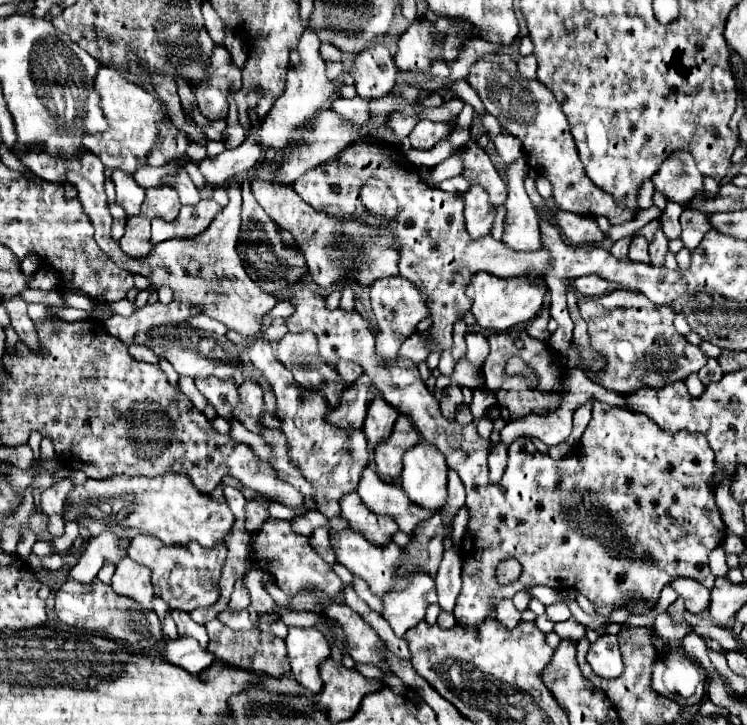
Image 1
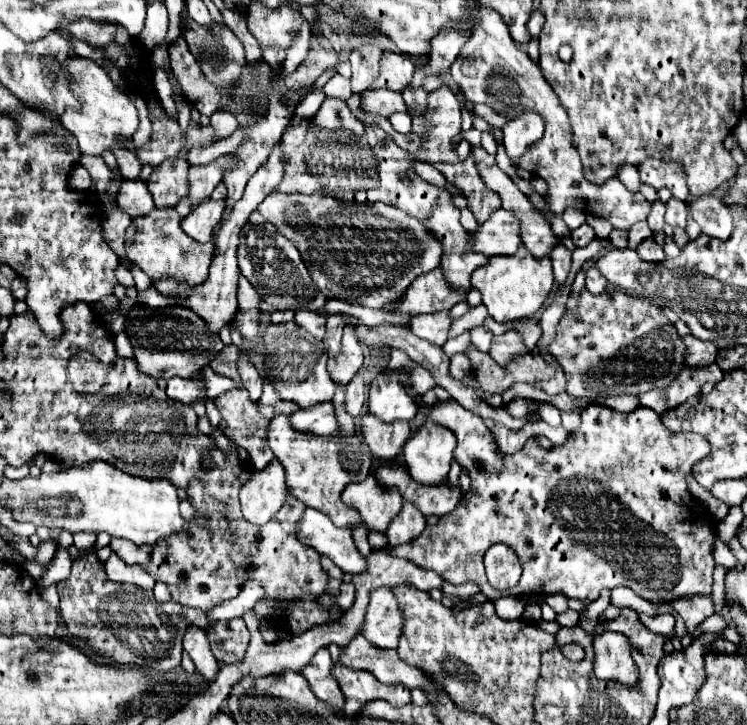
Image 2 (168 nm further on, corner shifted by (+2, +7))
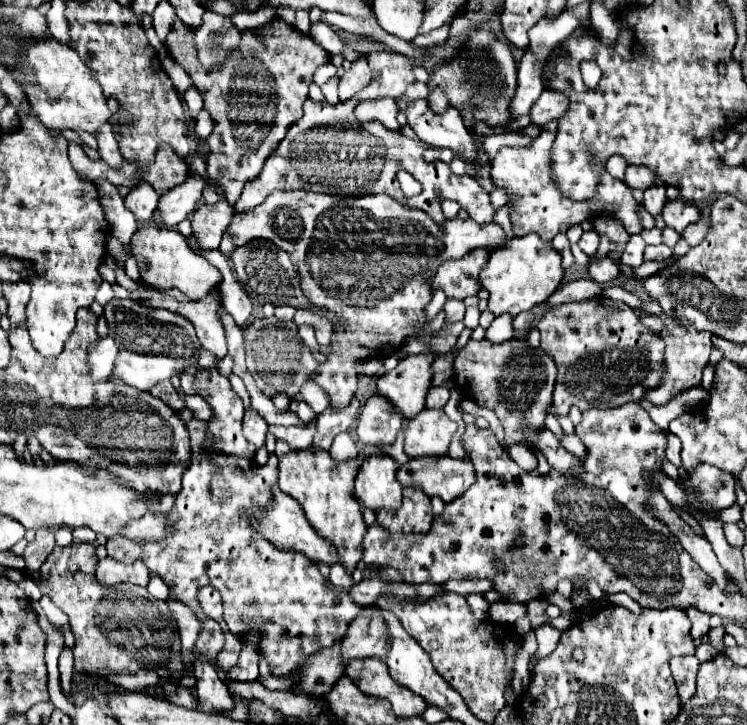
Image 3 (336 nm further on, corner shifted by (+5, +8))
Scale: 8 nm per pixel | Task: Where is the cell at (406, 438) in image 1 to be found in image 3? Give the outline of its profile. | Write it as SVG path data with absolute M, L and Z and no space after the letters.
M373 394L361 410L357 422L357 436L361 442L371 446L393 444L401 426L403 416L391 406L391 402L381 394Z

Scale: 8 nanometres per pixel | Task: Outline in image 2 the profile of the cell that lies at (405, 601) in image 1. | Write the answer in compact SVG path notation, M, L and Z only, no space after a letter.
M390 587L374 589L370 595L362 635L382 649L396 649L404 625L404 613Z

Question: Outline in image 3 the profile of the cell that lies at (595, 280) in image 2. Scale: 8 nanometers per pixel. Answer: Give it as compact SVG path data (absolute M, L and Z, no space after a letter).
M607 256L589 264L589 274L591 274L591 278L593 278L597 284L607 284L607 282L619 278L619 276L621 276L619 272L621 272L621 270L619 270L619 264L617 264L615 260L607 258Z

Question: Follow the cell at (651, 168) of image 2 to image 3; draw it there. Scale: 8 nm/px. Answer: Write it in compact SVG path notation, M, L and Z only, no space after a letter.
M627 166L623 182L629 188L645 190L645 188L651 186L651 180L655 180L655 172L651 172L649 168L645 168L645 166Z

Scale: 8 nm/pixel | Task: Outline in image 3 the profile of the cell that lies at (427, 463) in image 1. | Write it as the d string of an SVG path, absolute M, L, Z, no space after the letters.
M425 408L405 424L405 452L409 458L443 456L457 432L457 424L443 410Z

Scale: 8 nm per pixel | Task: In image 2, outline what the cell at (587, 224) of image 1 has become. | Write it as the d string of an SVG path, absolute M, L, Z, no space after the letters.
M582 223L578 229L572 231L572 241L574 241L576 247L588 245L592 239L594 239L594 229L590 225L586 225L586 223Z

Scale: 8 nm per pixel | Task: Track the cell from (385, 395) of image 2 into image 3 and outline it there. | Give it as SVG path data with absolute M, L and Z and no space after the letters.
M431 352L407 356L395 370L377 380L377 392L389 398L405 418L419 414L425 408L425 398L431 388L433 360L435 354Z

